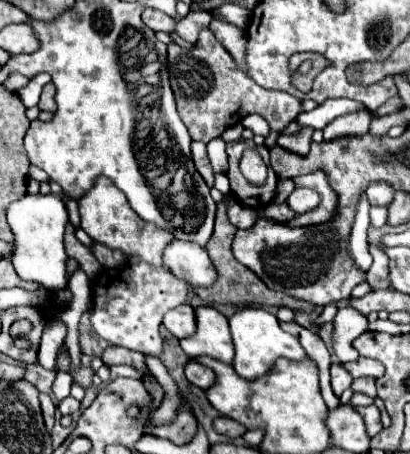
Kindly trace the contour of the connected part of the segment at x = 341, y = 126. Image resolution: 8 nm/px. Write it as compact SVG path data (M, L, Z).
M358 111L358 113L348 113L342 117L336 117L332 123L328 123L324 127L324 139L332 141L332 139L338 139L344 135L366 135L370 121L372 121L372 117L368 115L368 111Z

